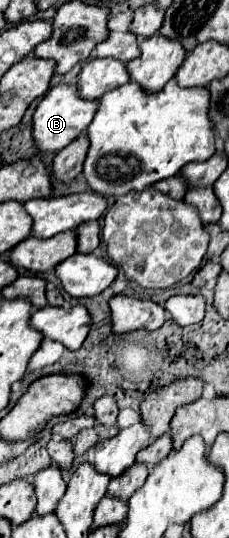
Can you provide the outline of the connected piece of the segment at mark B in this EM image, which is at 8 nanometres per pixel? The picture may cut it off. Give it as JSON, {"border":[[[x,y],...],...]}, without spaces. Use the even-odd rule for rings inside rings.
{"border":[[[57,85],[47,91],[47,95],[39,101],[35,113],[33,113],[33,143],[39,153],[59,153],[63,147],[67,147],[73,139],[77,139],[91,123],[95,115],[97,103],[85,101],[77,95],[75,85]]]}

